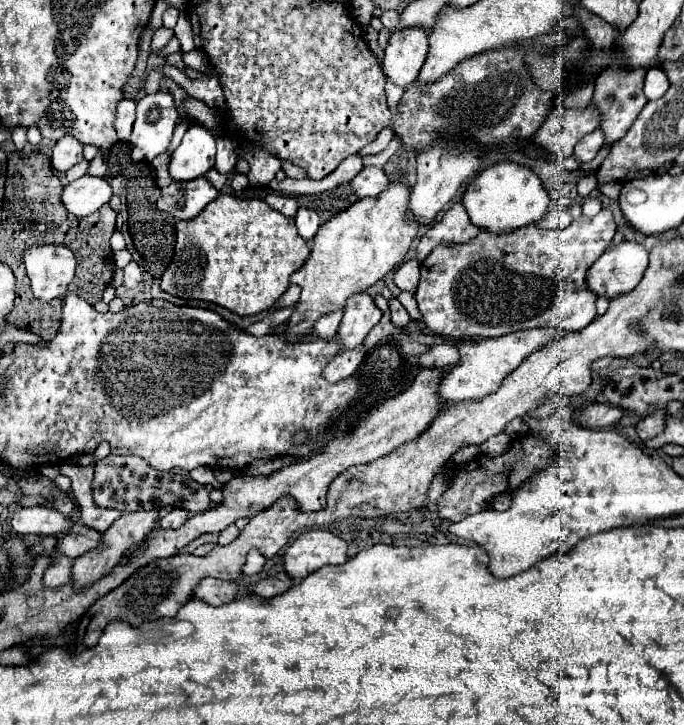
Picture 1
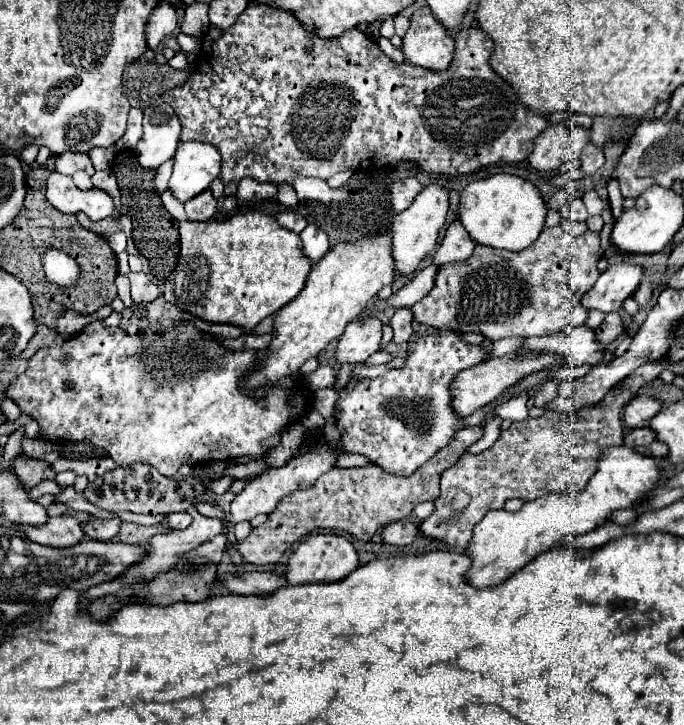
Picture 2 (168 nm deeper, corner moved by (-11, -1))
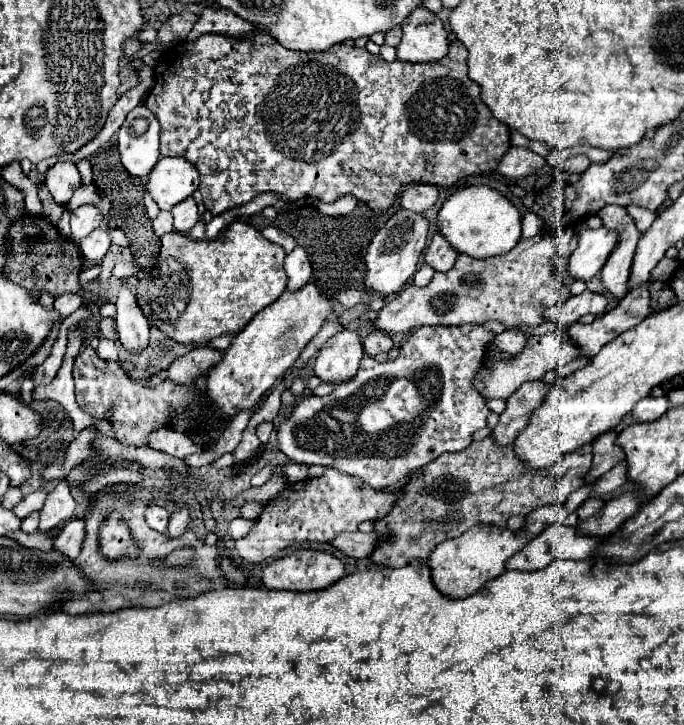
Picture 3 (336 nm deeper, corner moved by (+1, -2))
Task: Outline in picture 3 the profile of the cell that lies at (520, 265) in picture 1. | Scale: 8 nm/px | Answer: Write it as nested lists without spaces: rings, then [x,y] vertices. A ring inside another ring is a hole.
[[[544,230],[534,238],[522,238],[508,254],[492,258],[470,258],[458,254],[456,264],[448,272],[436,272],[424,288],[408,284],[394,300],[390,300],[374,320],[374,328],[382,332],[406,332],[420,326],[462,326],[484,324],[496,320],[506,328],[538,328],[546,322],[544,312],[554,304],[568,300],[570,288],[562,282],[554,258],[558,254],[556,234]]]

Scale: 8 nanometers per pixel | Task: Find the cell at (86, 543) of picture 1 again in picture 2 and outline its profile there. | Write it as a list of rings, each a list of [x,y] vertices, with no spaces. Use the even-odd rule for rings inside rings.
[[[70,515],[50,517],[48,523],[44,523],[44,527],[20,527],[18,525],[18,531],[26,535],[28,539],[40,545],[48,545],[48,547],[70,547],[84,539],[84,531],[80,523]]]

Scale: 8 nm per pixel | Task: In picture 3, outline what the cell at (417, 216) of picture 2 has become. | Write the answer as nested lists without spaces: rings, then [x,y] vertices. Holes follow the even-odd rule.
[[[398,210],[390,216],[390,220],[380,228],[380,232],[370,242],[368,254],[366,254],[366,278],[364,284],[372,290],[376,290],[382,298],[396,294],[408,278],[416,272],[418,258],[422,250],[426,248],[428,240],[428,220],[422,214]]]

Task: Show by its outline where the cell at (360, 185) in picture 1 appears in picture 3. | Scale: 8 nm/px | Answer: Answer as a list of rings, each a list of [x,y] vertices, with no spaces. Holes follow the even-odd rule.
[[[406,184],[398,194],[398,206],[412,212],[426,212],[438,200],[438,188],[430,184]]]

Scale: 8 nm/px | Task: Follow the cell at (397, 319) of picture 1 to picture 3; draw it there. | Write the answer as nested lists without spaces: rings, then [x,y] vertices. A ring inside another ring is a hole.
[[[374,330],[374,332],[370,332],[366,338],[362,338],[362,346],[364,346],[364,352],[366,352],[368,356],[376,356],[376,354],[380,354],[380,352],[392,350],[394,342],[392,342],[390,334],[384,334],[384,332],[380,332],[380,330]]]

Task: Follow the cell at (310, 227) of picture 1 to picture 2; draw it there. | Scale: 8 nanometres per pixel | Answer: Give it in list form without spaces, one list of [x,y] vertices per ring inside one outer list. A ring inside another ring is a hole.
[[[308,225],[302,233],[300,233],[300,239],[302,239],[302,253],[304,257],[314,265],[316,261],[320,261],[328,251],[330,251],[330,243],[328,243],[328,237],[326,233],[316,227],[316,225]]]

